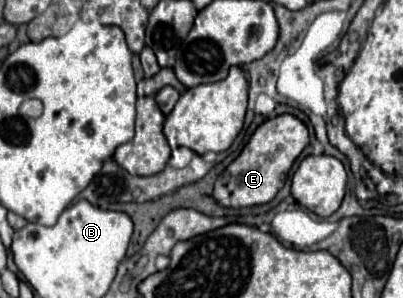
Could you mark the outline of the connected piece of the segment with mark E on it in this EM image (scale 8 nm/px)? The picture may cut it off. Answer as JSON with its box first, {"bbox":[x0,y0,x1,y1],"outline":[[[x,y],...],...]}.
{"bbox":[213,114,309,208],"outline":[[[281,114],[271,120],[265,120],[255,130],[243,152],[237,156],[237,160],[233,160],[225,168],[225,172],[217,178],[213,198],[217,200],[217,204],[225,208],[245,208],[271,202],[283,188],[293,162],[307,144],[309,144],[309,132],[299,118],[291,114]]]}

